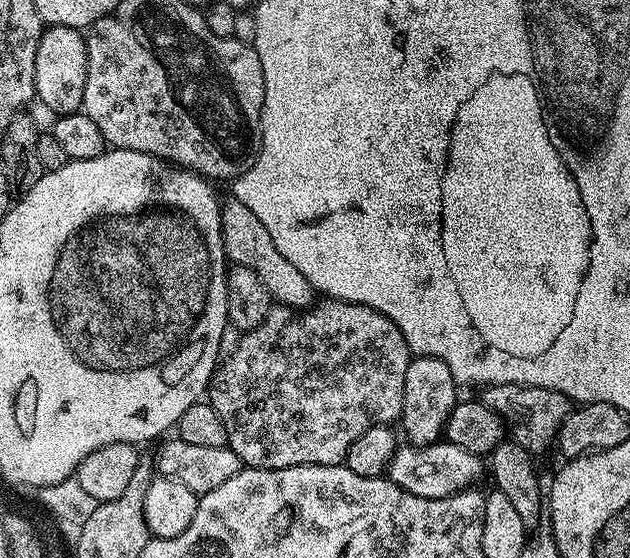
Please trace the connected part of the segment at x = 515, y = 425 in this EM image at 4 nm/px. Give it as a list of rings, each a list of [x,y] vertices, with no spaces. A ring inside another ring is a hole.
[[[489,384],[482,389],[481,399],[503,422],[510,439],[532,454],[543,452],[556,443],[559,428],[571,413],[573,404],[565,394],[528,384]]]

